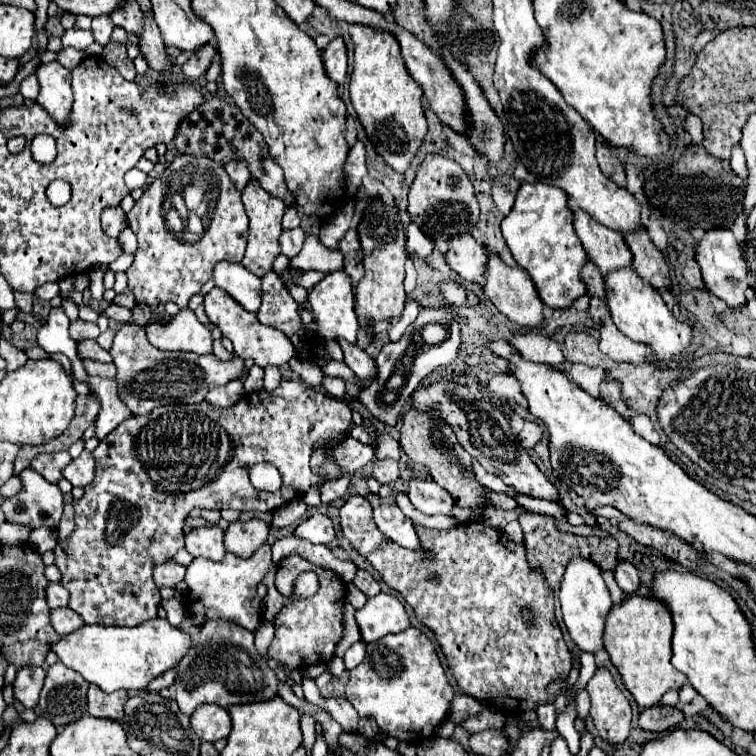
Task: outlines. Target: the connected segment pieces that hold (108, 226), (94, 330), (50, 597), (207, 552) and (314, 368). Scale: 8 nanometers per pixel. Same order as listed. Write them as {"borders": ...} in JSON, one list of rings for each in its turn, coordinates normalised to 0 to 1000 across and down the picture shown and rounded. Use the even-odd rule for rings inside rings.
{"borders":[[[[143,274],[135,279],[135,306],[143,313],[156,313],[164,300],[167,300],[167,282],[161,279],[161,274]]],[[[98,425],[93,427],[93,446],[98,451],[108,451],[108,448],[127,448],[132,443],[132,435],[127,427],[119,427],[119,425]]],[[[66,771],[61,776],[61,795],[63,795],[63,803],[87,803],[90,800],[90,782],[79,774],[79,771]]],[[[272,694],[251,702],[246,708],[246,726],[257,737],[270,737],[278,742],[291,742],[299,734],[296,705],[288,694]]],[[[389,470],[389,475],[386,475],[381,483],[384,483],[384,488],[386,488],[389,493],[394,493],[394,499],[397,499],[402,507],[415,509],[415,512],[423,512],[426,488],[423,488],[418,480],[413,483],[410,478],[399,478],[397,472]]]]}

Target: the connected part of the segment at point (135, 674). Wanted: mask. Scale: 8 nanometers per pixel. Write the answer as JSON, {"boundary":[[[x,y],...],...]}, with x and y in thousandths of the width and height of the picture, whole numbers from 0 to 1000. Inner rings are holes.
{"boundary":[[[201,819],[177,832],[111,827],[69,851],[66,861],[71,861],[90,885],[106,890],[116,903],[130,906],[138,917],[148,917],[156,911],[172,914],[196,909],[204,896],[238,877],[249,864],[251,851],[251,840],[228,829],[220,819]]]}

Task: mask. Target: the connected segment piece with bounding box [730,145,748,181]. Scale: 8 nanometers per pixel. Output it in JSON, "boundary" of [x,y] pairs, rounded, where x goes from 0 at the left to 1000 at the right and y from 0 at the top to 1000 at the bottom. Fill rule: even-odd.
{"boundary":[[[971,192],[968,197],[968,208],[966,208],[966,216],[968,216],[968,224],[987,239],[987,231],[989,231],[989,224],[987,224],[987,210],[984,210],[984,202],[981,202],[981,194],[979,192]]]}

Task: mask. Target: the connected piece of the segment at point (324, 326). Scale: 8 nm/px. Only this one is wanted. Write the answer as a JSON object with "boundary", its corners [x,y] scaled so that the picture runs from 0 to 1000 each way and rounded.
{"boundary":[[[452,356],[434,361],[418,374],[407,388],[407,401],[418,417],[423,443],[434,448],[455,446],[460,454],[471,454],[476,427],[468,414],[466,372]]]}

